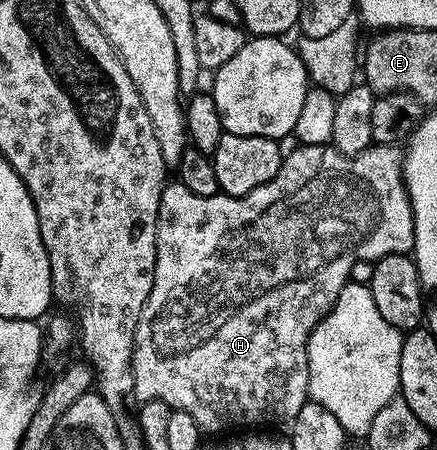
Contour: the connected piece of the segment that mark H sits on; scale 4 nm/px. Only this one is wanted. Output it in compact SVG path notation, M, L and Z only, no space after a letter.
M298 144L295 145L291 154L287 154L283 157L280 172L276 172L276 176L272 180L268 180L268 184L264 184L260 188L256 188L252 192L248 192L244 196L235 199L221 192L212 196L198 196L195 192L190 191L182 181L167 181L166 185L162 188L158 219L156 220L156 264L154 265L152 292L148 292L148 300L144 304L144 312L140 312L140 320L136 324L134 355L132 356L132 372L134 373L133 397L135 399L138 397L137 401L139 403L160 400L161 402L169 404L173 409L188 412L188 416L192 416L192 420L196 420L196 424L203 432L210 432L210 430L226 430L229 426L242 426L238 428L270 428L266 426L274 426L277 422L285 422L285 424L292 423L295 416L300 412L301 406L306 403L310 393L310 389L308 388L308 352L306 351L306 345L310 339L310 334L316 328L316 324L320 324L320 320L336 304L340 292L346 287L346 283L350 281L352 266L356 264L357 261L375 263L379 258L383 258L389 254L410 254L414 249L414 217L412 216L410 197L406 191L406 182L402 179L403 157L403 151L399 149L397 145L380 146L371 144L364 152L353 155L341 154L332 144L324 146L304 146Z

